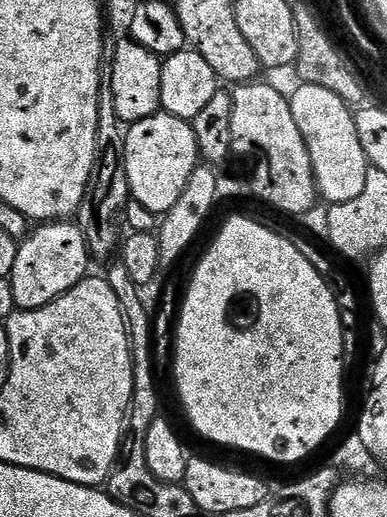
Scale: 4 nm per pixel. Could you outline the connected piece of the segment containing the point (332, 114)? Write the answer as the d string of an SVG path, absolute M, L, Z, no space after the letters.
M301 83L298 88L296 93L291 93L290 101L294 121L302 132L313 164L317 193L323 199L325 196L329 205L350 202L362 194L370 167L366 150L362 150L362 141L358 138L353 109L338 94L318 84Z

